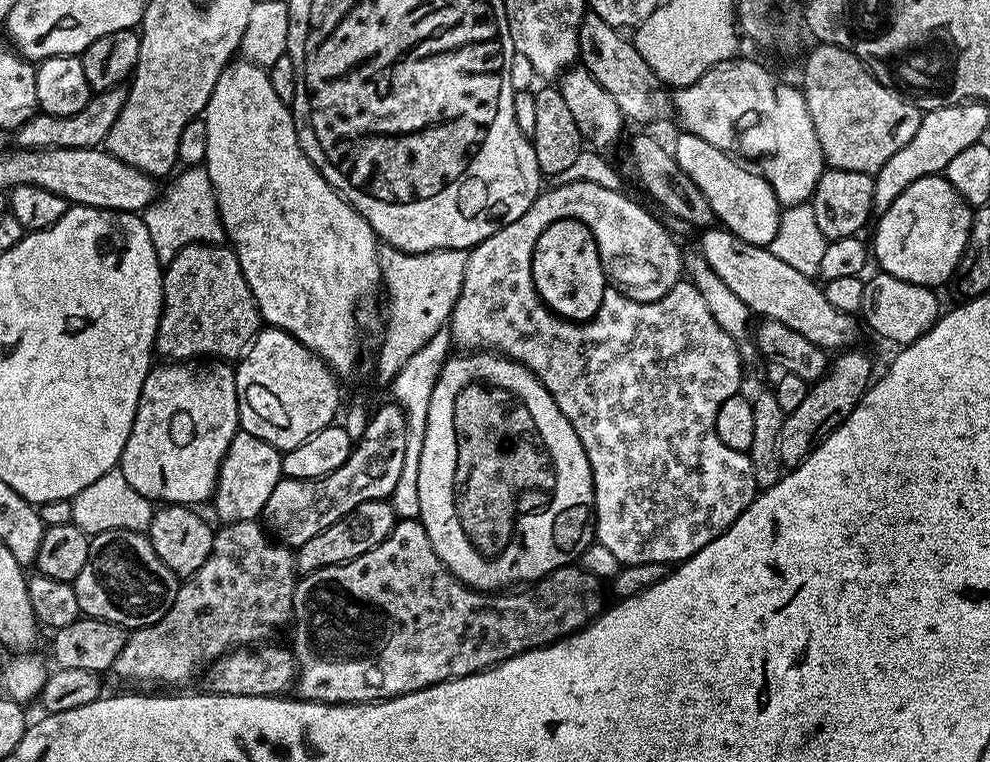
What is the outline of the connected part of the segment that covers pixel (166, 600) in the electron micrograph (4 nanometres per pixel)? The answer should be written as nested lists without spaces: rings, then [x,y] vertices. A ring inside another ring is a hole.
[[[106,530],[88,542],[86,566],[74,582],[78,606],[85,617],[119,624],[125,630],[145,628],[174,606],[178,577],[158,558],[143,532]]]

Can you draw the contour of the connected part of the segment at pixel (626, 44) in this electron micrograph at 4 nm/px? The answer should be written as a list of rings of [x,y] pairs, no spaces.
[[[588,14],[580,23],[580,55],[579,63],[592,75],[618,102],[618,106],[624,111],[629,121],[637,120],[640,124],[648,124],[664,115],[670,106],[665,102],[665,89],[661,87],[659,78],[646,66],[646,58],[638,54],[638,50],[632,45],[631,39],[621,29],[612,28],[602,18]]]

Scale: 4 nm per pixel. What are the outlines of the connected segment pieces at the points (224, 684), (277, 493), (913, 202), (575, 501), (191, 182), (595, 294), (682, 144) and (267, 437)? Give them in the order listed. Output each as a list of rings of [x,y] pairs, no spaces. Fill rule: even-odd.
[[[276,642],[237,648],[235,652],[229,652],[227,656],[213,660],[203,673],[204,684],[208,687],[205,689],[209,693],[222,696],[280,696],[293,689],[297,675],[298,665],[295,656],[287,647],[279,648]]]
[[[387,402],[371,413],[364,436],[353,447],[350,458],[338,470],[321,480],[290,480],[282,478],[274,486],[274,494],[262,513],[267,531],[279,543],[295,550],[302,542],[310,542],[324,524],[338,522],[362,502],[388,500],[398,477],[402,475],[402,458],[406,458],[406,418],[394,402]]]
[[[943,175],[927,176],[926,178],[918,178],[910,186],[906,186],[906,190],[902,190],[902,194],[898,194],[898,198],[894,198],[894,202],[890,207],[882,213],[879,213],[876,224],[876,248],[874,244],[874,260],[878,265],[879,271],[888,272],[894,278],[902,278],[902,282],[914,282],[915,284],[921,284],[923,288],[935,289],[936,284],[944,284],[953,279],[956,274],[956,267],[958,262],[962,258],[962,254],[966,250],[966,242],[970,238],[970,230],[972,229],[972,209],[967,202],[961,198],[958,194],[958,190],[954,190],[954,186],[950,186],[950,182],[945,180]]]
[[[483,350],[471,354],[452,354],[444,361],[434,392],[430,394],[430,414],[426,422],[426,442],[422,446],[422,462],[418,466],[419,521],[430,538],[430,546],[438,554],[454,576],[468,588],[477,592],[499,593],[501,590],[520,586],[523,580],[535,582],[549,576],[554,570],[567,568],[579,561],[594,540],[594,497],[592,495],[592,471],[586,458],[586,450],[574,434],[574,426],[558,410],[552,395],[542,382],[524,364],[509,360],[506,356]]]
[[[188,166],[183,169],[181,176],[171,177],[172,185],[159,193],[158,199],[144,209],[142,219],[146,230],[150,230],[150,242],[154,242],[154,254],[158,254],[161,265],[166,266],[176,257],[176,252],[191,244],[220,244],[225,239],[224,223],[220,221],[220,211],[216,205],[216,191],[207,171],[200,166]]]
[[[570,219],[547,226],[534,248],[532,272],[537,294],[557,316],[586,321],[598,310],[606,279],[594,234],[582,222]]]
[[[681,131],[679,135],[676,145],[670,148],[672,157],[678,166],[682,166],[682,174],[706,194],[706,202],[710,202],[716,220],[742,242],[759,248],[769,247],[778,232],[782,211],[770,182],[763,180],[759,172],[752,171],[737,157],[718,150],[718,146],[710,146],[710,142],[702,142],[693,132]]]
[[[261,327],[234,371],[242,431],[275,448],[287,450],[306,442],[333,423],[341,411],[341,381],[336,373],[325,360],[281,328]]]

